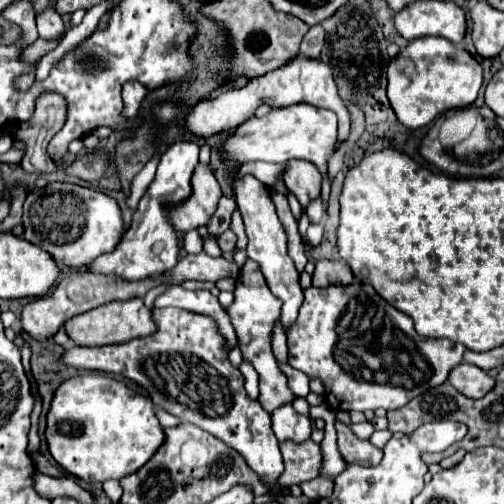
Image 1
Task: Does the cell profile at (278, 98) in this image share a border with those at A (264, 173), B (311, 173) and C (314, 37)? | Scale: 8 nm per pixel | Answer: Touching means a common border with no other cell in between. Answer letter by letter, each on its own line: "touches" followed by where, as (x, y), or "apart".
A: apart
B: apart
C: touches (306, 56)

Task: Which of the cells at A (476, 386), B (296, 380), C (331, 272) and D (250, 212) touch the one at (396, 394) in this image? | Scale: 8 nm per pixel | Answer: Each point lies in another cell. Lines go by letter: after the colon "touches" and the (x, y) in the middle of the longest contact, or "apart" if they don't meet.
A: touches (452, 369)
B: touches (298, 369)
C: touches (332, 285)
D: touches (297, 310)

